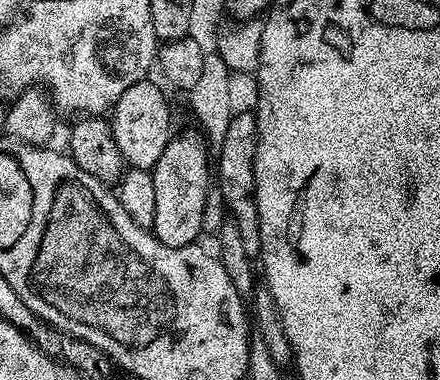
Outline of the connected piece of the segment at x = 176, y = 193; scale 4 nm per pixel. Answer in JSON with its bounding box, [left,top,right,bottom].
[152,130,213,247]

